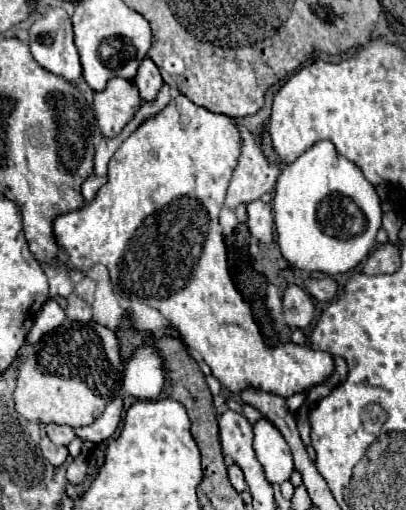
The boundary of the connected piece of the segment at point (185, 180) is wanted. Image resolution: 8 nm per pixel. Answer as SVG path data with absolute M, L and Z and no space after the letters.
M183 94L173 98L159 114L151 116L149 120L145 120L119 148L117 152L113 154L113 158L109 160L109 180L107 184L97 192L95 200L87 206L83 206L81 210L75 210L75 212L69 212L69 214L61 214L59 218L55 218L55 224L53 224L53 232L55 232L55 238L59 242L59 246L63 248L63 252L67 254L69 258L69 264L73 264L75 270L85 270L93 264L103 264L109 268L109 276L113 280L113 286L115 286L115 292L123 298L131 298L131 300L145 300L147 306L151 308L157 308L181 334L183 342L189 346L189 348L195 348L203 360L209 364L213 376L229 390L233 392L241 392L243 388L247 386L255 386L255 388L261 388L261 390L267 390L267 392L273 392L273 394L279 394L279 396L291 396L299 390L309 390L311 386L317 386L321 384L331 372L333 372L333 358L327 354L327 352L319 352L319 350L311 350L309 346L297 346L293 342L287 342L285 346L277 346L277 348L271 348L265 344L261 332L259 332L259 326L257 322L253 320L253 314L251 314L251 306L249 302L241 296L241 292L235 288L233 284L233 278L229 274L229 266L227 266L227 250L225 250L225 242L223 242L223 232L221 232L221 224L219 224L219 212L223 208L223 200L225 200L225 190L229 186L229 180L231 180L231 174L233 174L233 168L237 166L237 160L241 156L241 132L235 124L233 118L225 116L225 114L215 114L215 112L209 112L207 108L201 108L197 104L193 104L189 98L185 98Z

